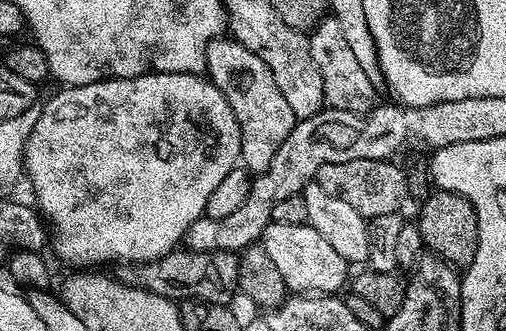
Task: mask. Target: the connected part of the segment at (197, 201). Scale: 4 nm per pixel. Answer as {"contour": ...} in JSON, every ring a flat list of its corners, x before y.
{"contour":[[149,72,135,78,105,78,102,82,93,82,87,86,67,86,59,91,59,94,45,100,42,115,28,136,22,158,25,177,30,177,30,186,34,189,33,201,43,219,52,227,52,246,54,242,55,252,64,261,76,266,74,268,94,268,98,266,97,262,151,262,172,253,185,239,191,224,205,215,208,196,212,196,212,191,219,186,220,180,224,180,224,176,239,165,242,156,240,124,236,120,236,112,232,112,220,88,216,88,209,77,202,74]]}

